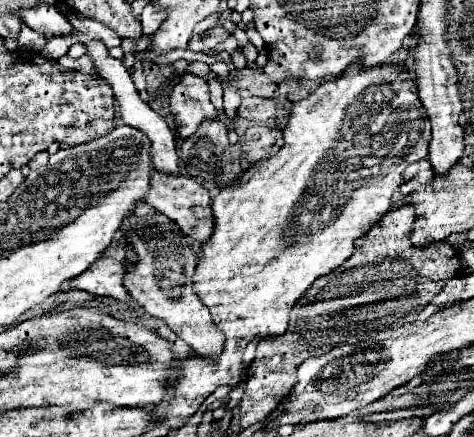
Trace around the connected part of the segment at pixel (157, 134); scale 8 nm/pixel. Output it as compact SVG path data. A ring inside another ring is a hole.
M76 32L74 36L76 36L78 42L86 44L88 54L94 58L94 64L96 64L100 76L104 76L104 78L108 80L108 84L112 86L114 96L116 96L116 100L120 102L120 112L122 112L122 120L124 120L124 124L134 126L134 128L138 128L138 130L144 130L144 134L150 138L150 142L152 142L150 154L152 154L152 160L154 160L154 168L156 168L158 172L162 172L162 174L178 176L178 174L180 174L180 168L178 168L178 158L176 158L174 134L172 134L172 130L168 128L168 122L164 120L164 116L156 114L156 112L154 112L154 110L152 110L152 108L140 98L140 94L138 94L138 90L134 88L134 82L132 82L130 72L126 70L126 66L124 66L118 58L112 58L112 56L108 54L108 48L106 48L100 40L88 38L88 36L80 34L80 32Z

